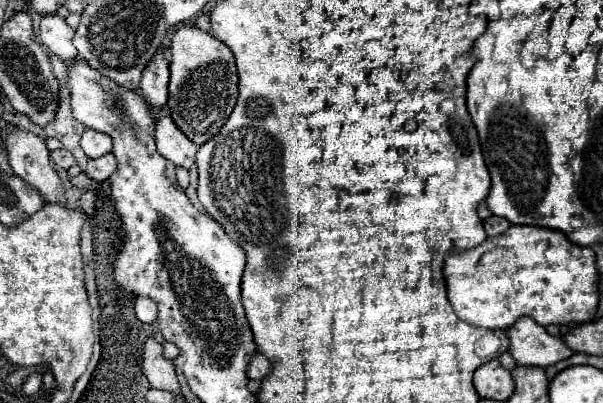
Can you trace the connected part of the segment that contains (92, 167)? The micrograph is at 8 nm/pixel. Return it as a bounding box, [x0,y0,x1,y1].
[84,153,116,183]

